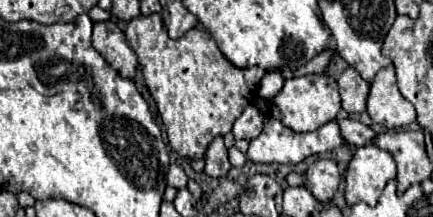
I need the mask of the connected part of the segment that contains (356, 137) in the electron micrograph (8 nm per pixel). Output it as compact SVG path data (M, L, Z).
M344 118L344 120L336 120L336 122L338 122L338 126L340 126L340 134L342 134L344 142L350 144L350 146L360 148L360 146L368 144L368 142L376 136L376 132L374 132L372 128L364 126L364 124L358 122L358 120Z

